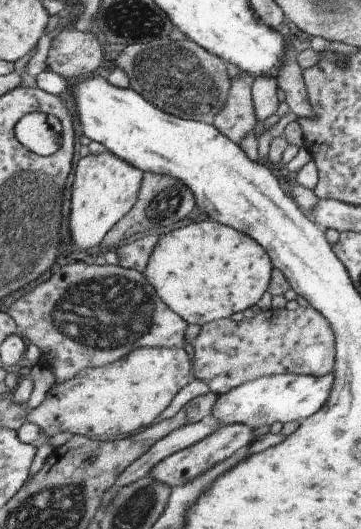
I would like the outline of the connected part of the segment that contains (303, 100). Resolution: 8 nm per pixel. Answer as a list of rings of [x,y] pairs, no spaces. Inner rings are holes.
[[[288,22],[282,25],[280,32],[289,40],[289,49],[287,49],[287,57],[283,61],[281,73],[279,73],[278,85],[284,91],[284,101],[298,118],[301,117],[317,117],[313,113],[313,105],[309,103],[307,97],[307,88],[304,82],[304,69],[298,62],[298,51],[295,48],[295,42],[290,39]]]

